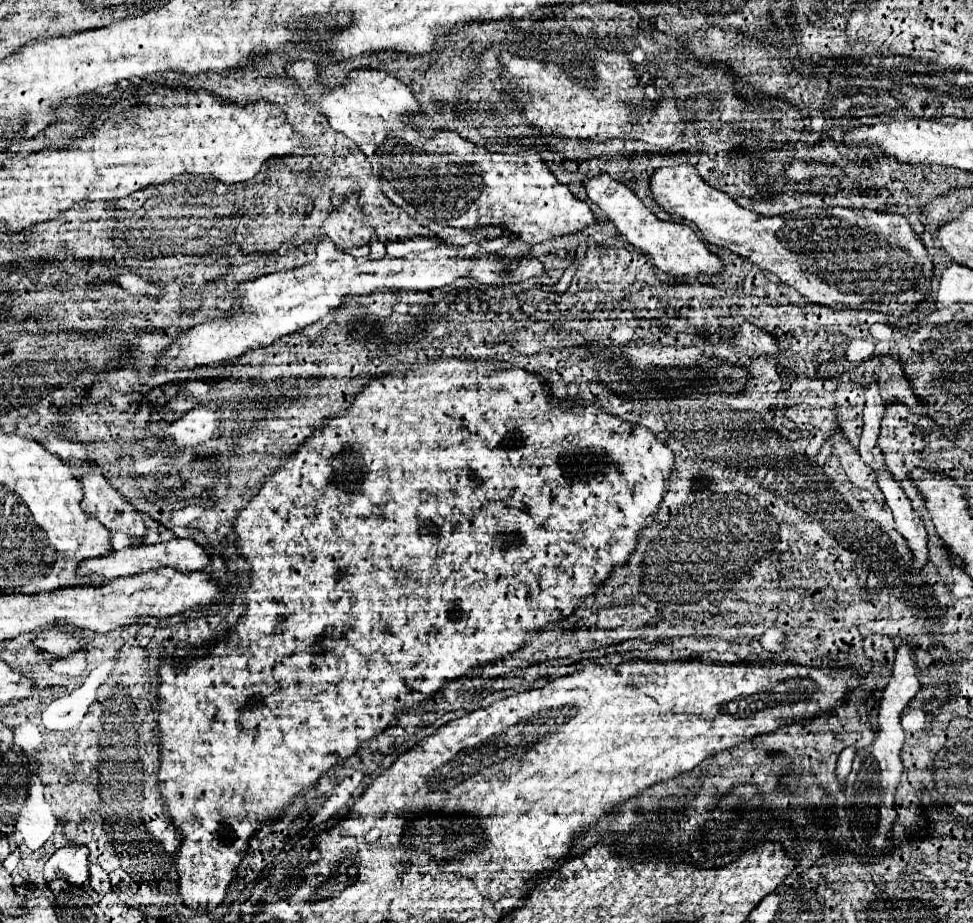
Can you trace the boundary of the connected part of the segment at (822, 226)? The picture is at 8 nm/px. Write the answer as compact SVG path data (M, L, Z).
M692 165L660 167L650 175L650 197L670 215L678 215L694 223L708 243L726 247L736 255L750 259L762 271L776 273L782 281L792 285L810 303L826 305L836 311L866 309L902 317L914 309L918 301L930 291L932 261L912 231L908 219L894 213L880 213L872 209L846 209L846 207L804 207L792 215L762 217L754 211L740 207L726 193L712 189L702 181Z

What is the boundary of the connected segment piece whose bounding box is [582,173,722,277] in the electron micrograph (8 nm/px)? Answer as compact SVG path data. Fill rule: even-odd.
M608 173L584 179L582 185L590 201L596 203L606 213L610 223L616 227L618 235L630 245L634 245L636 249L640 249L642 253L650 255L652 263L664 273L668 273L670 277L684 277L684 275L696 277L702 273L712 275L712 273L722 271L722 261L714 253L708 251L706 243L686 223L658 219L648 207L644 207L644 203L634 195L632 189L618 183Z

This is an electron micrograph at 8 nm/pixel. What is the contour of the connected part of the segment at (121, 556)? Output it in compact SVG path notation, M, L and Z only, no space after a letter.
M170 539L166 543L156 543L156 545L132 545L126 547L122 551L114 551L108 553L106 557L94 557L94 559L86 559L82 561L82 565L78 565L78 577L90 577L90 575L100 575L104 579L114 579L114 577L122 577L122 575L134 575L134 573L142 573L142 571L154 571L154 569L162 569L162 567L170 567L170 569L190 569L194 571L204 571L206 565L210 563L208 555L204 553L204 549L192 541L192 539Z

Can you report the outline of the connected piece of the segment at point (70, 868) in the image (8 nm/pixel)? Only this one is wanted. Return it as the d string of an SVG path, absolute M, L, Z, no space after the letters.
M84 845L60 847L44 867L44 879L66 879L72 885L84 885L88 881L88 849Z

